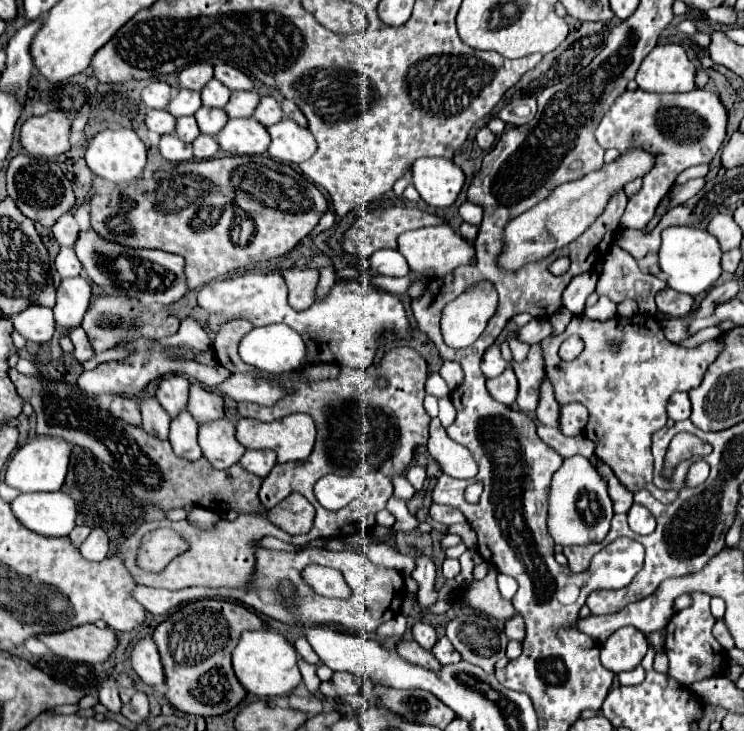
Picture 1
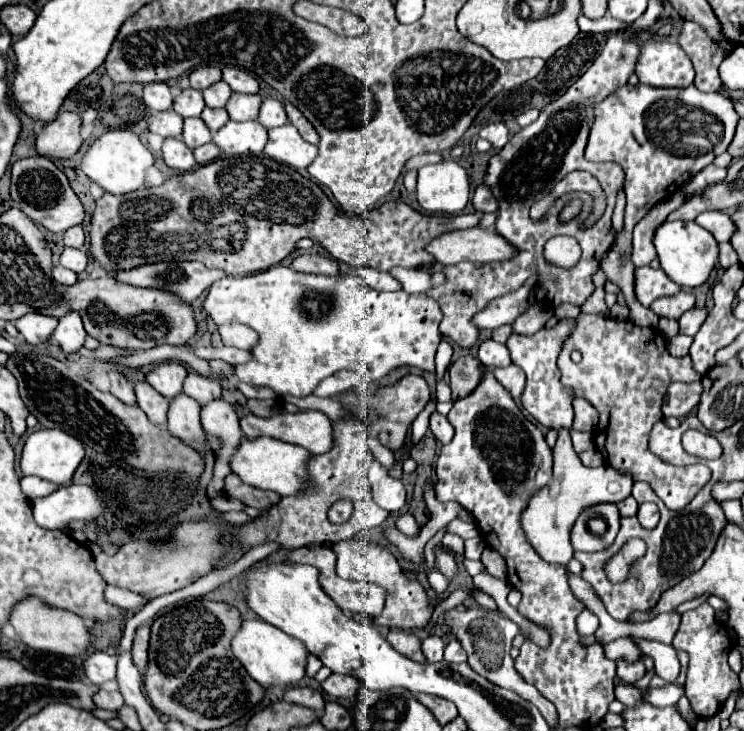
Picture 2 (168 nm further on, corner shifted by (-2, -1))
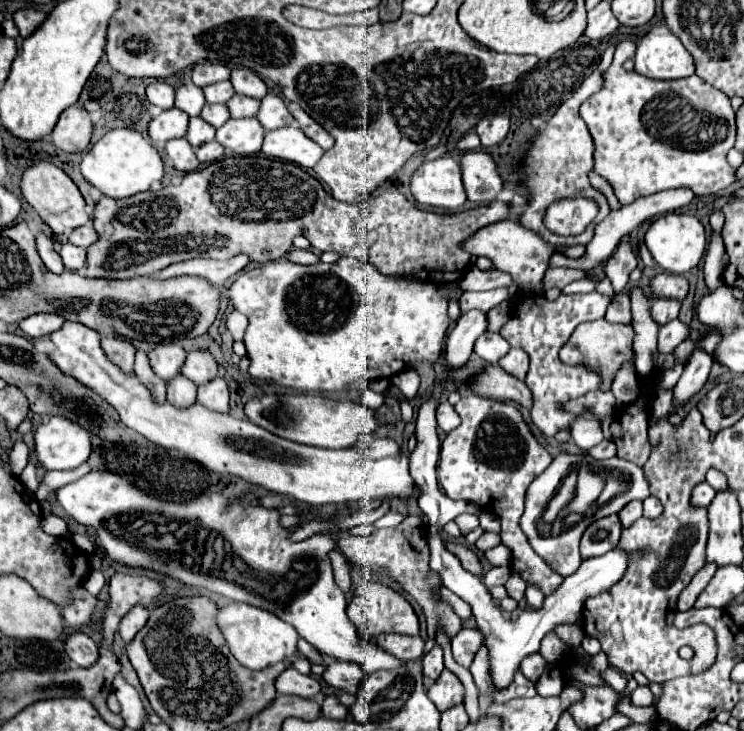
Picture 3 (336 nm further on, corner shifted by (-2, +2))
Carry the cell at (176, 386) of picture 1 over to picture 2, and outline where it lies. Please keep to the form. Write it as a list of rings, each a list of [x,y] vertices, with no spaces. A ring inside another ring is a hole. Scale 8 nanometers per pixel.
[[[160,362],[152,366],[152,370],[146,374],[146,380],[168,400],[172,400],[176,394],[182,392],[182,384],[186,378],[186,366],[180,362]]]

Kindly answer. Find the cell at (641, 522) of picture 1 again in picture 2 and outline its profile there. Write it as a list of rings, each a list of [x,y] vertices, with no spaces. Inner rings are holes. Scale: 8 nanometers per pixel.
[[[644,502],[640,504],[640,510],[638,510],[638,520],[644,528],[654,528],[660,520],[660,512],[658,512],[658,506],[654,502]]]

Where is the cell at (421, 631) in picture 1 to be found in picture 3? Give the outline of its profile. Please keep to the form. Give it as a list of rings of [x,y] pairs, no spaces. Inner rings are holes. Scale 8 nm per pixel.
[[[438,645],[432,647],[432,651],[428,651],[422,657],[422,669],[424,669],[424,677],[430,681],[436,681],[436,677],[442,673],[444,663],[442,663],[442,649]]]

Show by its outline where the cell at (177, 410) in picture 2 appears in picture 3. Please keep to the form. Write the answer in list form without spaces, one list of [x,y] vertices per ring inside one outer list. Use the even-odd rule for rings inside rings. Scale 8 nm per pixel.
[[[174,377],[174,381],[168,383],[168,403],[186,409],[196,403],[196,385],[192,381],[186,381],[186,377]]]

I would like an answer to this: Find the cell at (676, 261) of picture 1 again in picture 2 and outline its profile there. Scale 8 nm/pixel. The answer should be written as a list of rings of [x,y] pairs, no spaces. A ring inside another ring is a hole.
[[[664,222],[658,226],[654,234],[654,248],[660,260],[660,268],[680,286],[700,286],[708,280],[716,260],[718,260],[718,244],[714,236],[698,226],[696,222]]]

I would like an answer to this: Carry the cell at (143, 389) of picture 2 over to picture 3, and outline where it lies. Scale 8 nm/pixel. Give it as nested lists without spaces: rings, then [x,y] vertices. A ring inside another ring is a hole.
[[[136,351],[134,373],[142,381],[142,385],[146,385],[150,389],[154,403],[166,401],[166,383],[150,369],[150,363],[148,363],[148,357],[146,357],[144,351]]]

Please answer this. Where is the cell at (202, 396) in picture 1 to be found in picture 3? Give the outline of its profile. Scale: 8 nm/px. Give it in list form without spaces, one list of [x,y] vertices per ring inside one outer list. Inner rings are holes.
[[[190,351],[184,365],[182,365],[182,375],[188,377],[196,385],[204,385],[218,375],[218,365],[210,353],[204,351]]]

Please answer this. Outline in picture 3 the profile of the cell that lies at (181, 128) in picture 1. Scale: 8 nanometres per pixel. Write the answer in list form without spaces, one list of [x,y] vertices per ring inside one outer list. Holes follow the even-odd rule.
[[[190,117],[186,139],[190,141],[192,147],[198,147],[202,143],[212,141],[214,139],[214,133],[216,133],[216,129],[212,125],[208,125],[202,117]]]

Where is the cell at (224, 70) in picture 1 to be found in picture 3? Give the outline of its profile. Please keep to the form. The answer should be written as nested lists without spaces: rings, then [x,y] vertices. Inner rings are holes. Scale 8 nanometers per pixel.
[[[242,67],[242,69],[232,69],[230,81],[236,89],[236,93],[240,95],[248,95],[254,99],[262,99],[266,95],[266,83],[250,69]]]

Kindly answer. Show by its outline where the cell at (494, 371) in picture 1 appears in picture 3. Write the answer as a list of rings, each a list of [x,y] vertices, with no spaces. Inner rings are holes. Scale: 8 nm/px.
[[[482,333],[476,343],[474,343],[474,351],[488,363],[498,363],[508,351],[510,351],[510,345],[506,343],[506,339],[500,337],[500,333]]]

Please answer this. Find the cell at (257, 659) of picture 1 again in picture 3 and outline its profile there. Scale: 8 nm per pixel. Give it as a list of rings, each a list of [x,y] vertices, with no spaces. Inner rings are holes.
[[[230,603],[218,611],[218,627],[222,629],[230,653],[248,669],[262,671],[270,665],[288,661],[292,669],[308,675],[310,673],[310,661],[298,651],[298,631],[292,625],[286,625],[278,621],[272,613],[266,613],[264,609],[254,609],[252,605],[242,605],[242,603]]]

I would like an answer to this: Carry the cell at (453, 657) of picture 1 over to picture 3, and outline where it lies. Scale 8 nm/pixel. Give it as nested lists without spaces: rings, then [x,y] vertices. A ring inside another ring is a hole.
[[[462,629],[454,639],[452,639],[452,653],[454,661],[462,667],[470,667],[474,653],[478,651],[482,643],[482,637],[476,629]]]

